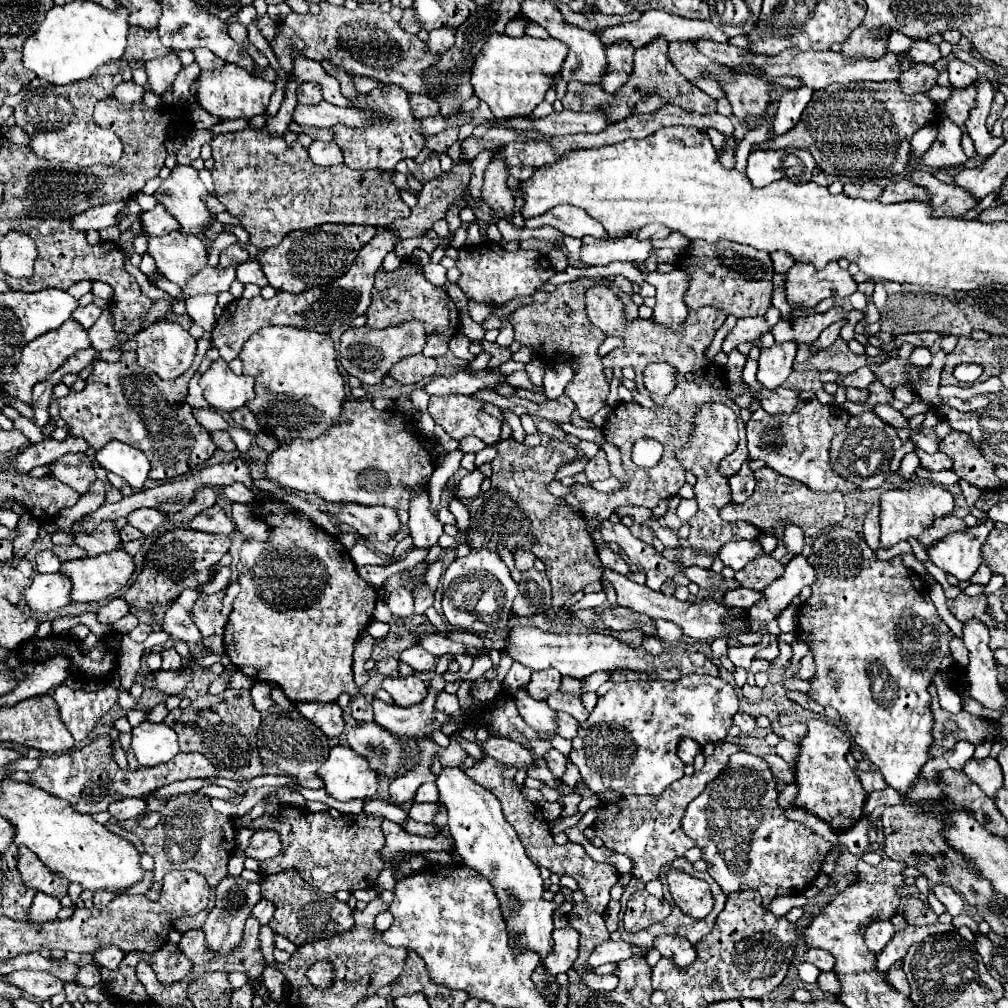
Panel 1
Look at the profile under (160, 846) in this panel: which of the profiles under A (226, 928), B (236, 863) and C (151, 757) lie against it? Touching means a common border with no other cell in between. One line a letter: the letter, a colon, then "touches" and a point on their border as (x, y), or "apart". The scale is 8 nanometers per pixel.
A: touches (219, 881)
B: touches (228, 862)
C: apart

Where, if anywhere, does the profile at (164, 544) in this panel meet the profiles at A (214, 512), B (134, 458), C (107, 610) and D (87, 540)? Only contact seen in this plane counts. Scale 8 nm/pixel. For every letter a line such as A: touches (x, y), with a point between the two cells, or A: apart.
A: touches (206, 531)
B: apart
C: touches (125, 602)
D: apart

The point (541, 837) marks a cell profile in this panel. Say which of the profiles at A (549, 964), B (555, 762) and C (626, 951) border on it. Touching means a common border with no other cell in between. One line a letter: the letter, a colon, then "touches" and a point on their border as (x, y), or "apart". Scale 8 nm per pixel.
A: touches (578, 942)
B: apart
C: touches (592, 952)

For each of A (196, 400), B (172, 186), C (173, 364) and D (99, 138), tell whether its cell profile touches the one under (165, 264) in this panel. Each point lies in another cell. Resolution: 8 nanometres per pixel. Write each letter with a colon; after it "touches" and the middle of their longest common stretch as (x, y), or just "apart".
A: apart
B: touches (195, 235)
C: apart
D: apart

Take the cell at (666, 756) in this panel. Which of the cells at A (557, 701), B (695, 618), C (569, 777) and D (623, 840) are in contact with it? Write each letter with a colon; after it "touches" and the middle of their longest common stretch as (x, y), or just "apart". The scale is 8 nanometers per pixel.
A: touches (586, 719)
B: apart
C: touches (575, 766)
D: touches (653, 795)

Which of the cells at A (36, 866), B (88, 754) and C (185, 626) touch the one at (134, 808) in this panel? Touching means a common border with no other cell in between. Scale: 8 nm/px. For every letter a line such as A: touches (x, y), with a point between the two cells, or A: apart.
A: apart
B: touches (124, 798)
C: apart

